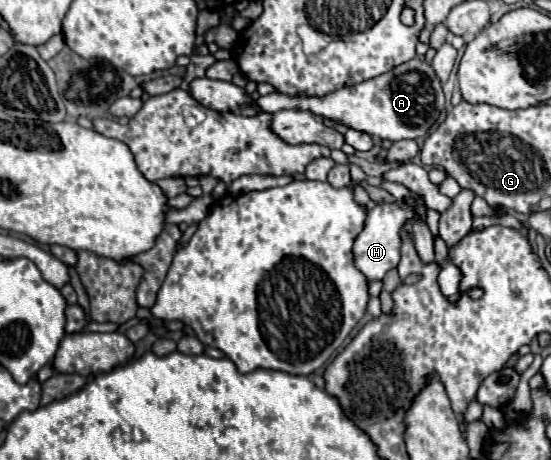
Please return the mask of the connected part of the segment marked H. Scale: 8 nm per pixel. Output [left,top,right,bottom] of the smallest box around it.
[354,201,426,281]

